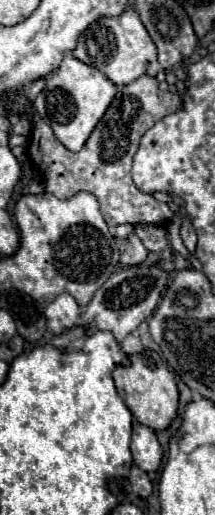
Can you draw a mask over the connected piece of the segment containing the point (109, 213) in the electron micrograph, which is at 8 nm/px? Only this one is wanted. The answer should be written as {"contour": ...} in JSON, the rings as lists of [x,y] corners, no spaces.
{"contour":[[[141,76],[131,84],[119,88],[115,100],[107,108],[105,116],[99,120],[91,132],[87,144],[79,152],[67,150],[53,134],[45,120],[37,120],[29,138],[29,154],[33,162],[41,168],[45,192],[57,198],[71,198],[73,194],[85,190],[97,196],[101,204],[103,218],[109,226],[119,224],[157,224],[167,226],[173,212],[165,202],[141,192],[131,178],[131,160],[139,148],[141,136],[161,118],[175,114],[181,104],[181,96],[173,92],[161,92],[159,84],[151,76]]]}

